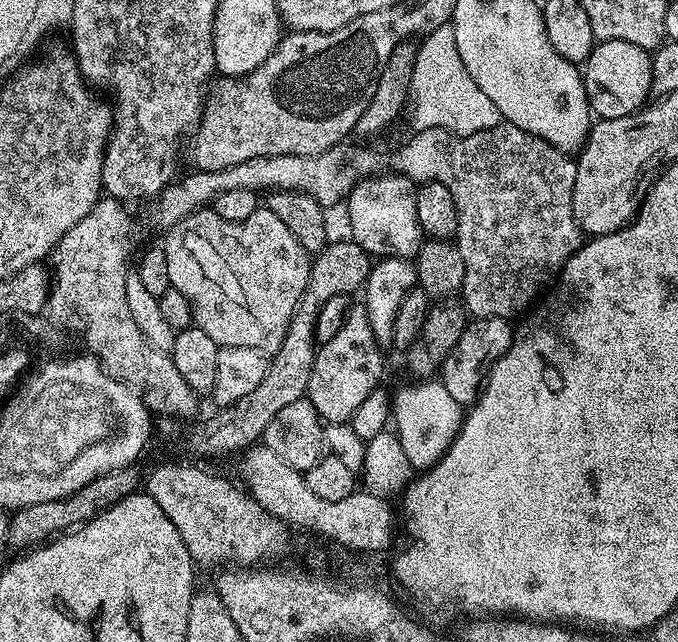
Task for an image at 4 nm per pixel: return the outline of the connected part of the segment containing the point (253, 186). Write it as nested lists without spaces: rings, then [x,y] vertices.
[[[343,147],[331,148],[317,156],[295,156],[282,154],[281,156],[259,156],[250,158],[246,162],[238,162],[238,166],[230,166],[226,170],[210,170],[201,172],[192,170],[189,176],[181,175],[179,179],[163,188],[159,196],[151,201],[152,220],[161,230],[167,230],[179,220],[185,220],[191,212],[198,212],[211,205],[218,194],[225,190],[250,190],[261,193],[263,190],[294,190],[310,194],[319,204],[331,206],[343,201],[352,193],[356,181],[377,171],[376,164],[370,157],[364,156],[355,160],[343,152]]]

